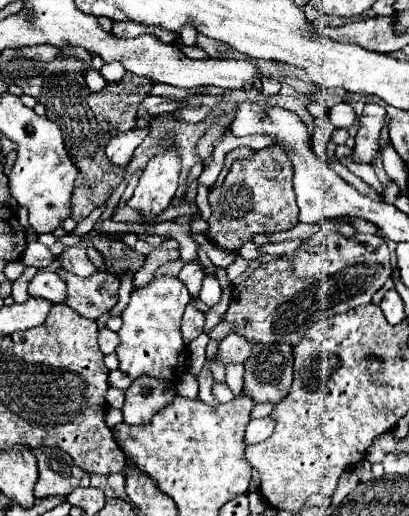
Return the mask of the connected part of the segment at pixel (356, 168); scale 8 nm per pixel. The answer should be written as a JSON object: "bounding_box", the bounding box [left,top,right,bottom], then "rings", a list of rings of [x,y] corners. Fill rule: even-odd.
{"bounding_box":[335,156,386,194],"rings":[[[335,156],[335,158],[342,165],[346,166],[350,172],[360,177],[365,183],[371,186],[377,193],[384,194],[384,189],[386,187],[379,182],[370,164],[355,162],[350,156],[342,158],[337,158]]]}

